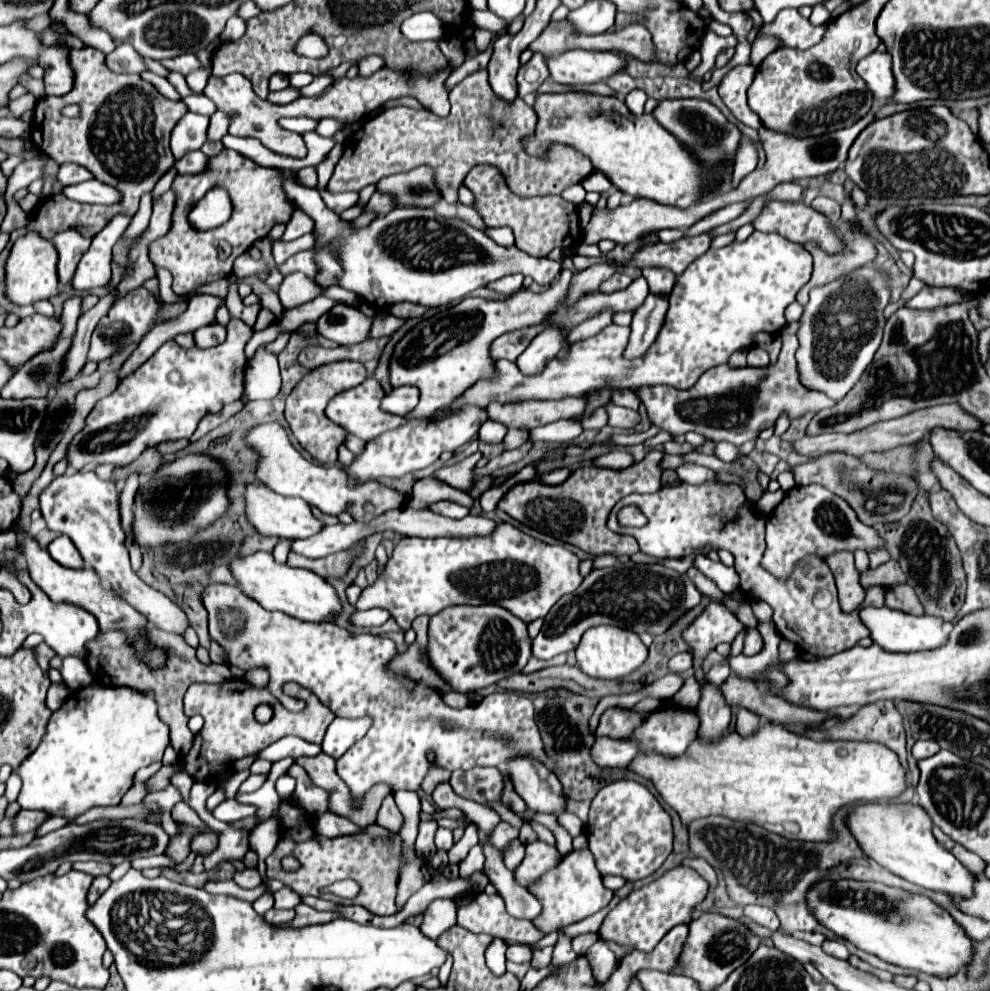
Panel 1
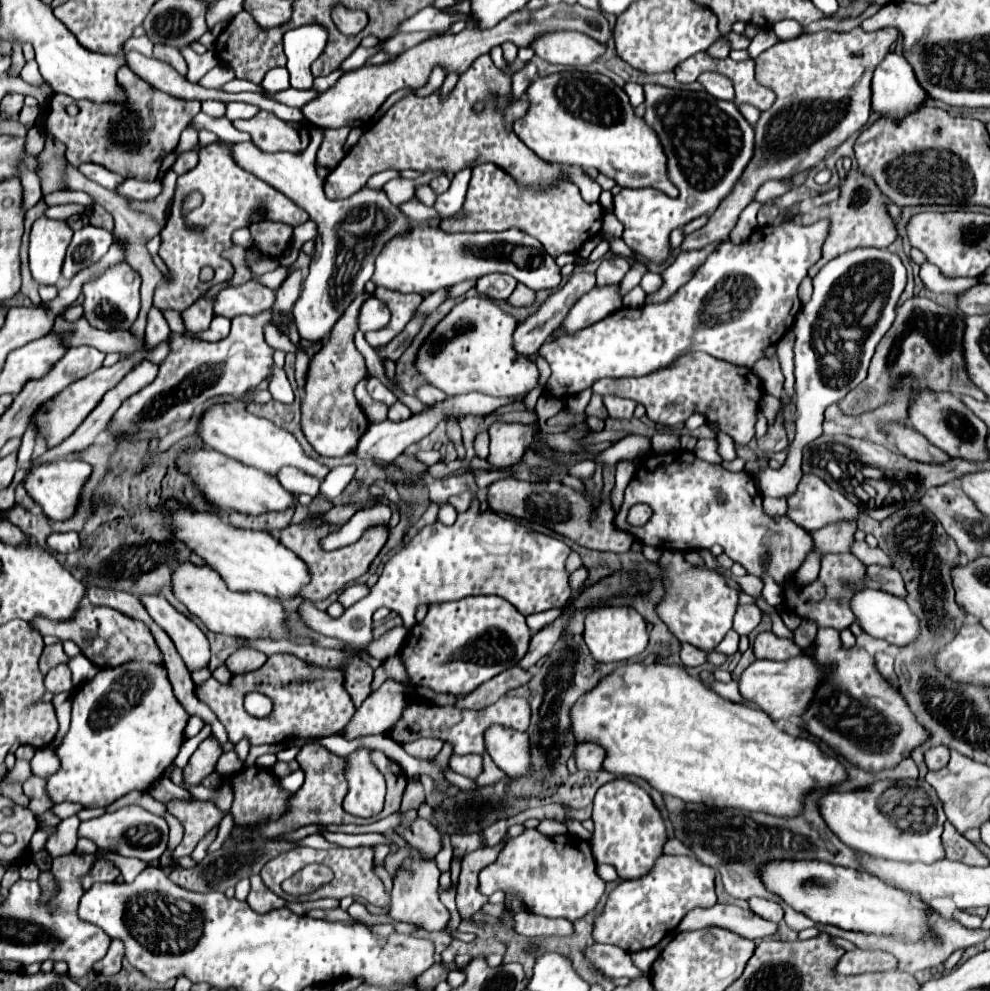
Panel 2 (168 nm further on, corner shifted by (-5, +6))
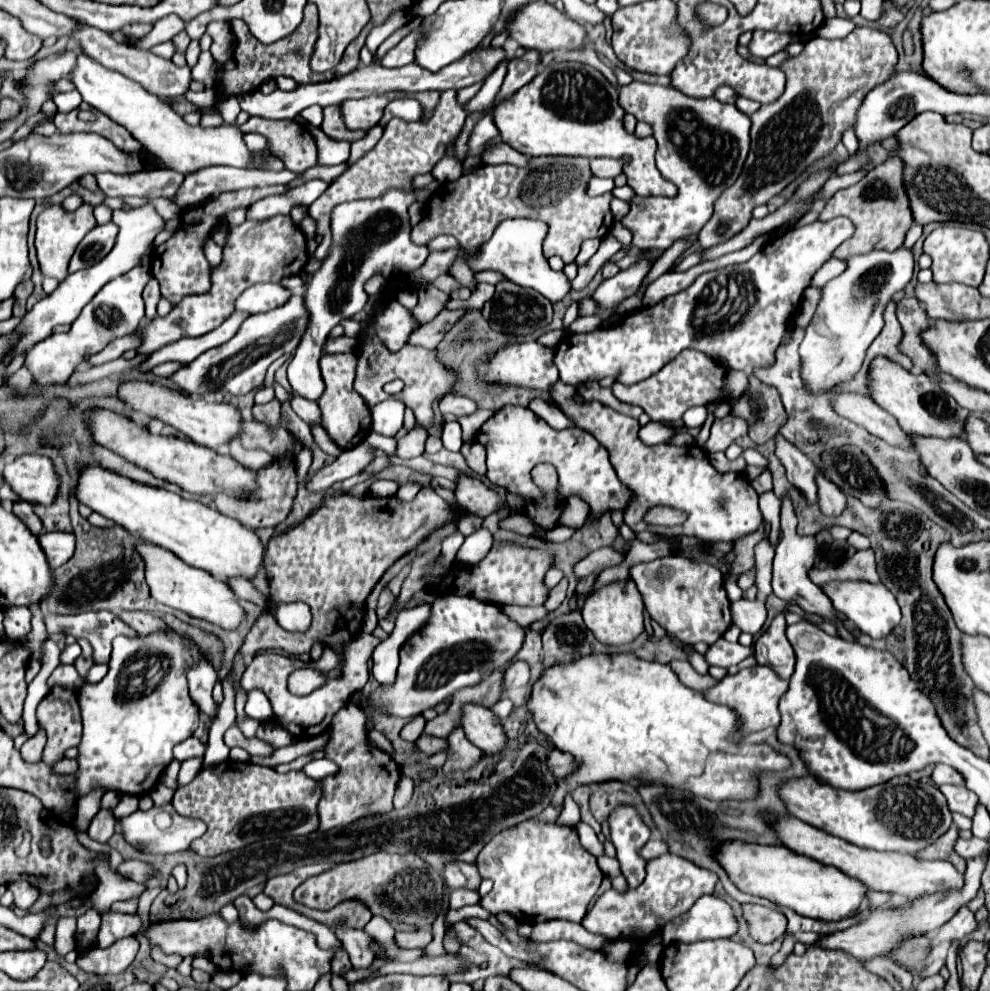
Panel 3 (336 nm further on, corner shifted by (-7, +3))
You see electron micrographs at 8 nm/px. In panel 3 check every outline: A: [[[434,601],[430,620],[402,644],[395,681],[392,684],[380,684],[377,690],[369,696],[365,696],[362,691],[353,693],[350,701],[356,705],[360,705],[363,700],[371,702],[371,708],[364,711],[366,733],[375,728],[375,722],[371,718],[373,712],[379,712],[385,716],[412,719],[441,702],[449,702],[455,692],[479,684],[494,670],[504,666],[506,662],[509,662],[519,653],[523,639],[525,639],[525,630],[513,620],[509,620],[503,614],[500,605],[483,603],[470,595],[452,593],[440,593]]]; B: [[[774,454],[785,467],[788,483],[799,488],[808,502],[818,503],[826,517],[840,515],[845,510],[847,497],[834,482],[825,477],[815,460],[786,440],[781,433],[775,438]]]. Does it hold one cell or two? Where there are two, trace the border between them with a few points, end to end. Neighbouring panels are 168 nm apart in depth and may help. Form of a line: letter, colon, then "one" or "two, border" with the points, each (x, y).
A: one
B: two, border (818, 468), (814, 477), (817, 486), (818, 502)

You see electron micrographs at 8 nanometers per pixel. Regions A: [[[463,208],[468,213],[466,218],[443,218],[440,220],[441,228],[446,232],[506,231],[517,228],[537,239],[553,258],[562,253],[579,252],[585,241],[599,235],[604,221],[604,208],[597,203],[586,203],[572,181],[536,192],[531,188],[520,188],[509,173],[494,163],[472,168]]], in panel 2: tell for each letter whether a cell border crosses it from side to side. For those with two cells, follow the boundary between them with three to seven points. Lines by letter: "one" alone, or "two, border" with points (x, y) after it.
A: one

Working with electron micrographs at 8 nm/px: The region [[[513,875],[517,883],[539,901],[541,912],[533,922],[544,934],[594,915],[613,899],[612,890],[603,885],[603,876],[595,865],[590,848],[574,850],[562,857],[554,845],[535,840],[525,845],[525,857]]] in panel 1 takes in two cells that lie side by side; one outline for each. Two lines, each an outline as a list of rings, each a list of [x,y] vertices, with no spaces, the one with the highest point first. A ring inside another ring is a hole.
[[[535,840],[525,845],[525,857],[522,864],[513,872],[519,885],[527,888],[536,879],[541,877],[545,871],[556,868],[562,856],[557,847]]]
[[[590,848],[574,850],[562,857],[556,868],[545,871],[535,882],[527,886],[527,890],[541,905],[541,912],[533,922],[544,934],[594,915],[606,905],[608,906],[613,899],[612,890],[603,885],[603,876],[595,865]]]

